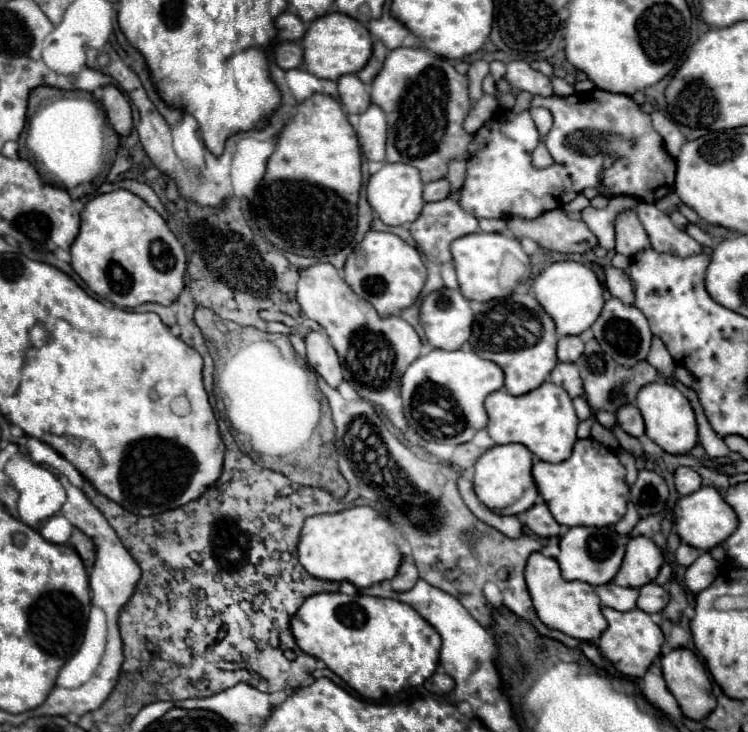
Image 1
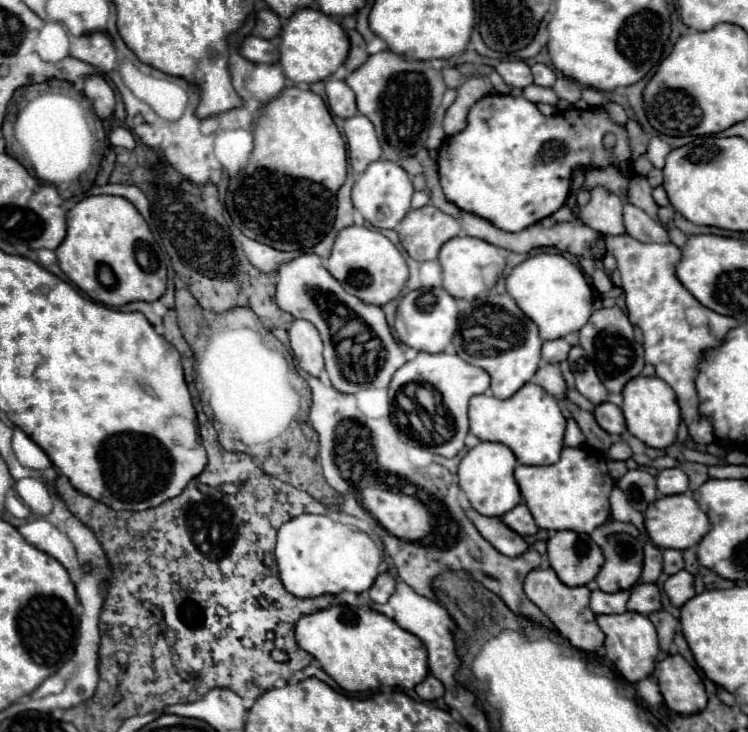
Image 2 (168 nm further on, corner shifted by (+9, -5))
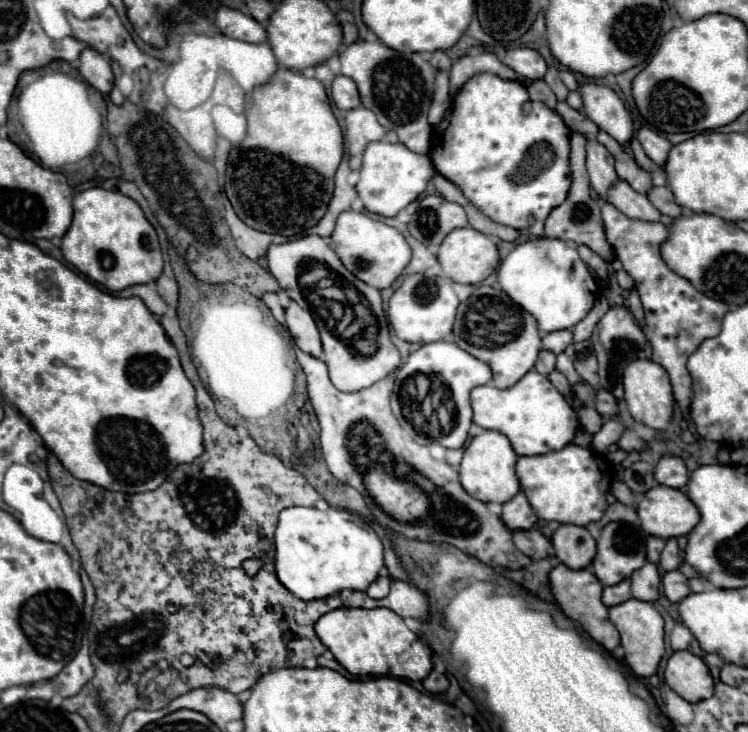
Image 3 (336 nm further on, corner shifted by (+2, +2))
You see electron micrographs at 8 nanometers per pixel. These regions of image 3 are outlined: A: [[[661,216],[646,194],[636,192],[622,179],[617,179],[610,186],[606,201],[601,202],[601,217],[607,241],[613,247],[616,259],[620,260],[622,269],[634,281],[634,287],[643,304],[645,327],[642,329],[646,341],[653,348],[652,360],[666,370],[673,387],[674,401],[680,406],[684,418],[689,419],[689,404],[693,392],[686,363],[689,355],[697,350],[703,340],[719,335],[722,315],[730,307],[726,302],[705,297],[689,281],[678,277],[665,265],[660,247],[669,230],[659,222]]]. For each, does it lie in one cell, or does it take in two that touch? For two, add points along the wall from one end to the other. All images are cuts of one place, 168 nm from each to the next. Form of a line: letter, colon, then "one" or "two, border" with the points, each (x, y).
A: two, border (606, 201), (633, 218), (658, 221)

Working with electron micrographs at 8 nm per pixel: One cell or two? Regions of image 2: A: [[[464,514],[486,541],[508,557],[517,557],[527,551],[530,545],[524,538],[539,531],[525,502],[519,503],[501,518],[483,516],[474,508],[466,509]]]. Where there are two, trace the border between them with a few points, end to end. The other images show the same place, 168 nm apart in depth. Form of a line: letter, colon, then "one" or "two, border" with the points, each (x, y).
A: two, border (501, 517), (512, 529), (523, 538)

